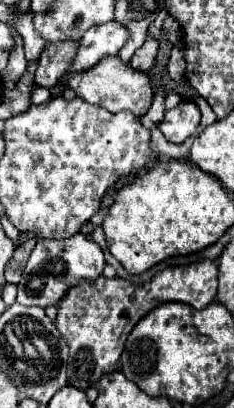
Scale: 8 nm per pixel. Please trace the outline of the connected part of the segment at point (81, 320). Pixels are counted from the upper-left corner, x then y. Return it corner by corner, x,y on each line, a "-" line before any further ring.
200,260
188,266
174,266
158,272
150,282
136,286
122,278
104,278
96,284
80,284
58,304
56,328
70,346
68,358
68,384
80,390
96,386
104,372
114,372
116,362
124,350
126,336
138,320
150,310
166,302
182,302
196,310
206,308
216,300
218,268
212,260

